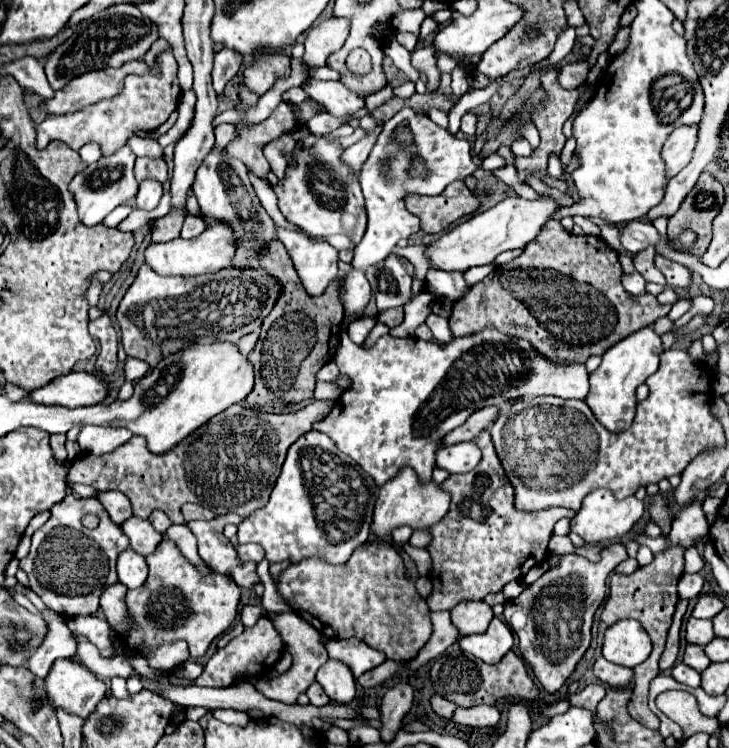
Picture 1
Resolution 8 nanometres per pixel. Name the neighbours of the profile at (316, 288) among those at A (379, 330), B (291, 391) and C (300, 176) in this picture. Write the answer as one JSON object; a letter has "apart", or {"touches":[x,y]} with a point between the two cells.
{"A":"apart","B":{"touches":[298,274]},"C":{"touches":[304,232]}}

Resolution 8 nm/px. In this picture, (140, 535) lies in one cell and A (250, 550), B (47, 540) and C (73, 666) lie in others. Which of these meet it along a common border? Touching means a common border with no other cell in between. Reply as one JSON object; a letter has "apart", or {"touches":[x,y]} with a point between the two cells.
{"A":"apart","B":{"touches":[125,534]},"C":"apart"}

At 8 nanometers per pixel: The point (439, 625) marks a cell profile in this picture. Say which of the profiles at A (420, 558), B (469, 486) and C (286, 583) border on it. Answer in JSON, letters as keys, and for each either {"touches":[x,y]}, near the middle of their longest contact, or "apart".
{"A":"apart","B":{"touches":[440,611]},"C":{"touches":[427,641]}}

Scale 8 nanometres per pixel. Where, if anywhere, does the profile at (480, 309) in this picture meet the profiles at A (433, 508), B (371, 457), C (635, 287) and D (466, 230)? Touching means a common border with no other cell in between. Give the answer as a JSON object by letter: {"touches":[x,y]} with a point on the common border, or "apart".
{"A":"apart","B":{"touches":[524,339]},"C":{"touches":[628,291]},"D":{"touches":[536,234]}}

